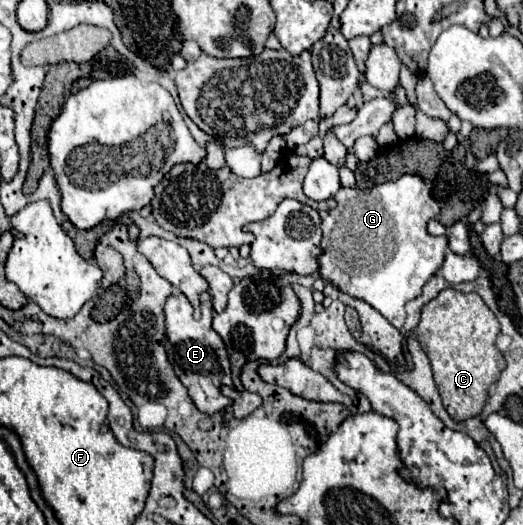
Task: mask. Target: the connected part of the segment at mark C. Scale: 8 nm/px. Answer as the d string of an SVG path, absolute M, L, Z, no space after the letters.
M446 288L422 308L422 320L412 330L412 336L416 336L426 352L442 404L456 422L474 418L482 412L488 386L498 380L506 366L504 356L494 346L498 334L500 324L496 316L474 292L462 294L454 288Z

